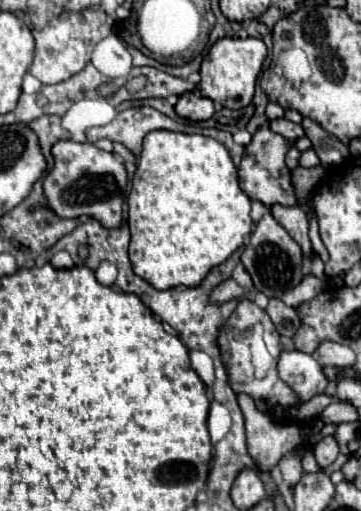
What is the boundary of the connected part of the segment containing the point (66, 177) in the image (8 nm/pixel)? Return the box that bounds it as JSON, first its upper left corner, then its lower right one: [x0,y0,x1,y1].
[43,141,127,229]

